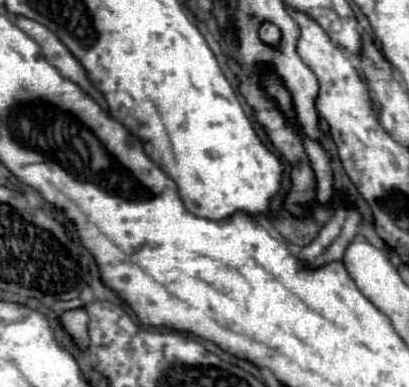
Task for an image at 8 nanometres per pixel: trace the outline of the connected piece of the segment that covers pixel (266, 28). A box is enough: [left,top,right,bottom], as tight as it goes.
[259,23,281,45]

